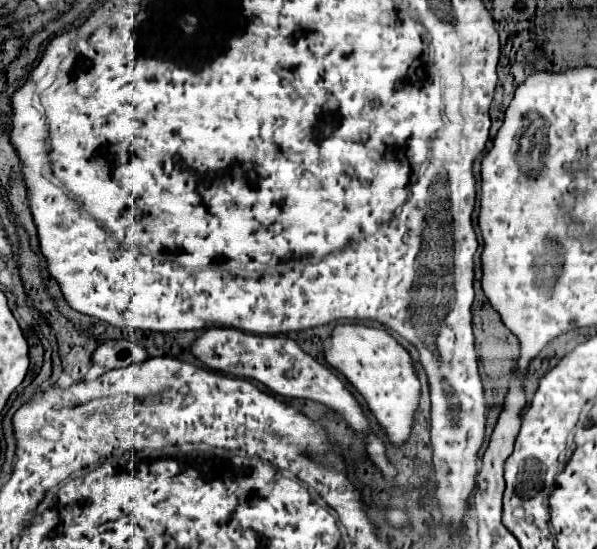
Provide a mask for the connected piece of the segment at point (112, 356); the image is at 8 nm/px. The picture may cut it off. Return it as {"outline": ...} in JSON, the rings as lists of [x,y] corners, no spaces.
{"outline":[[[108,340],[100,344],[92,354],[92,362],[104,366],[106,370],[124,368],[132,362],[144,362],[146,358],[148,354],[144,346],[134,340]]]}

